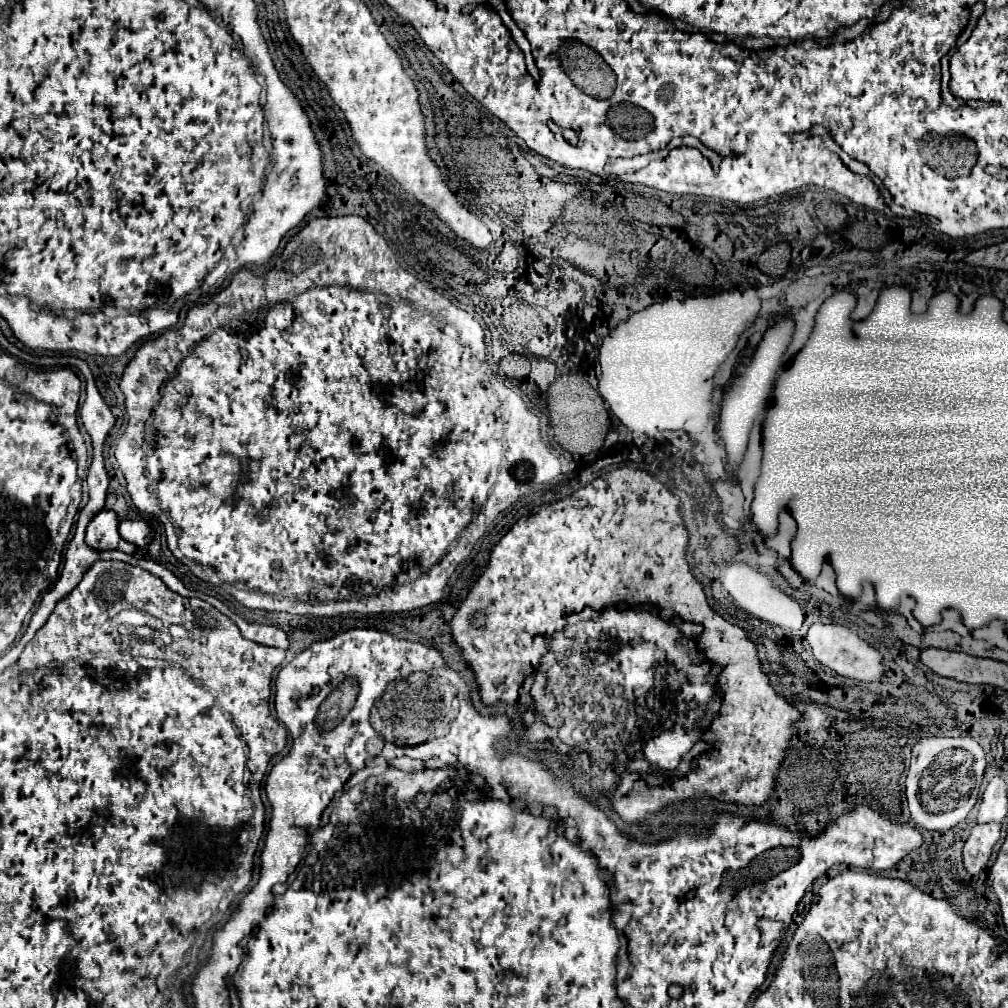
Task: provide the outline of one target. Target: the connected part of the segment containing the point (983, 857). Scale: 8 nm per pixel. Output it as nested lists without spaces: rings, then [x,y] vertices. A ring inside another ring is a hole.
[[[1000,823],[974,825],[968,841],[964,843],[964,869],[970,875],[978,875],[986,869],[992,847],[1000,839]]]

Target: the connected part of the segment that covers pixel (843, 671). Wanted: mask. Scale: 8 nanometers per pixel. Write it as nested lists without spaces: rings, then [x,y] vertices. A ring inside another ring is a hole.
[[[814,623],[808,629],[808,643],[812,647],[814,657],[828,669],[832,669],[840,677],[848,677],[852,681],[862,681],[862,683],[874,683],[884,675],[884,663],[882,655],[878,649],[868,645],[858,633],[854,633],[848,627],[842,625],[824,625],[824,623]]]

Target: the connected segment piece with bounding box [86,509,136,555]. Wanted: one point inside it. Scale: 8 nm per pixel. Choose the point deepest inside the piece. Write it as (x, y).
(102, 534)

